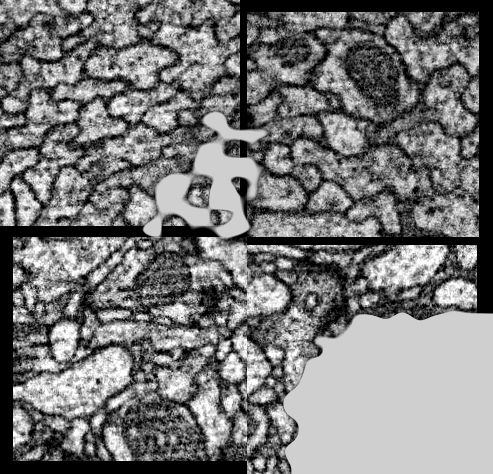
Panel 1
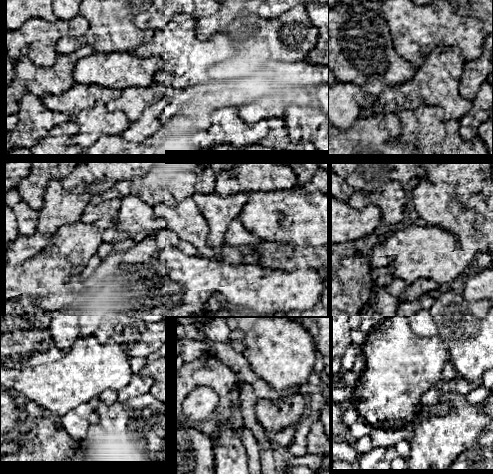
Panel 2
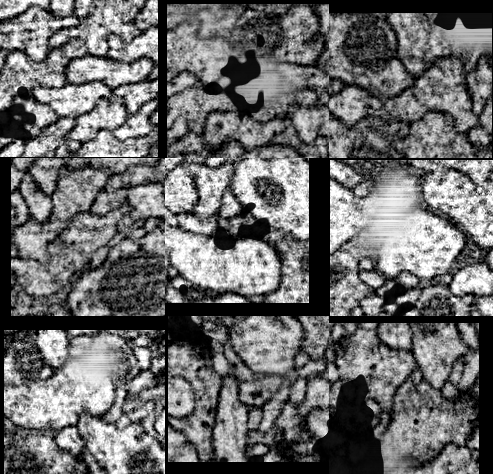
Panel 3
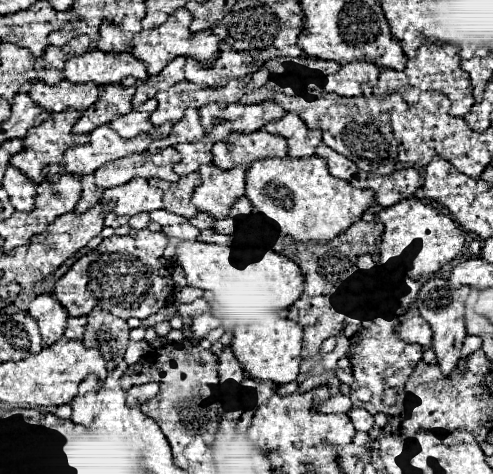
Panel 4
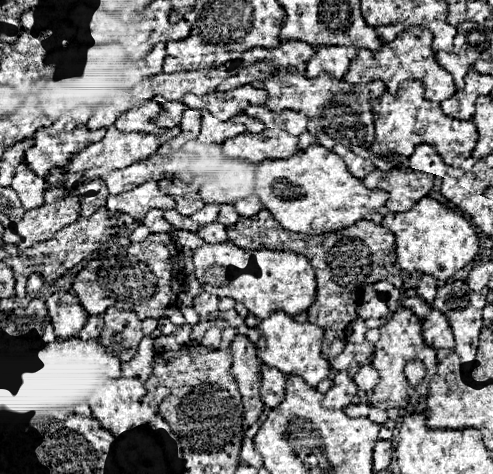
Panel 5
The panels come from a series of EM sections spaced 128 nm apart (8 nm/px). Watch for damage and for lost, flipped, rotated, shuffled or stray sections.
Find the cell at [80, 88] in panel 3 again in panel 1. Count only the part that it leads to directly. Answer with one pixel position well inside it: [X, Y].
[89, 89]

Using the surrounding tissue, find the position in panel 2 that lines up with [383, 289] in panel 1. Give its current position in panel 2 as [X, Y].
[414, 285]

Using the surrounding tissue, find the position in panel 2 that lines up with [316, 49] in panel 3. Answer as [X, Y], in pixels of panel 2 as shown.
[299, 40]

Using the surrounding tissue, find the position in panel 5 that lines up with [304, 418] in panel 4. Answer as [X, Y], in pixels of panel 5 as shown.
[321, 424]

